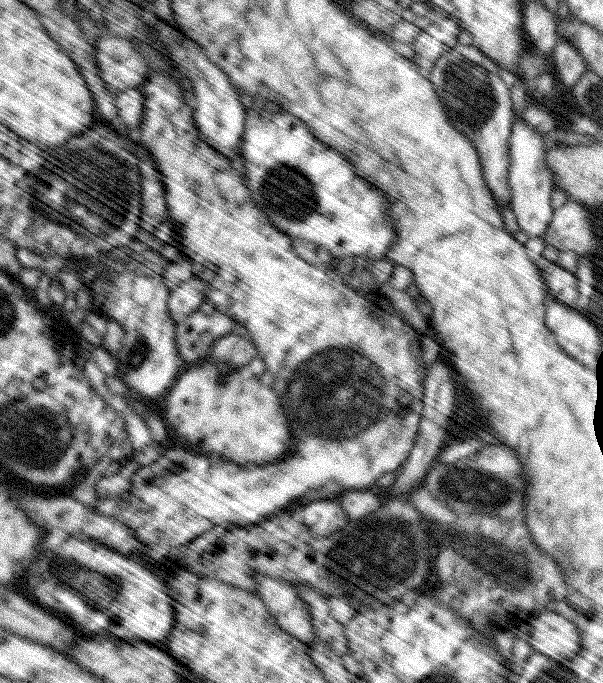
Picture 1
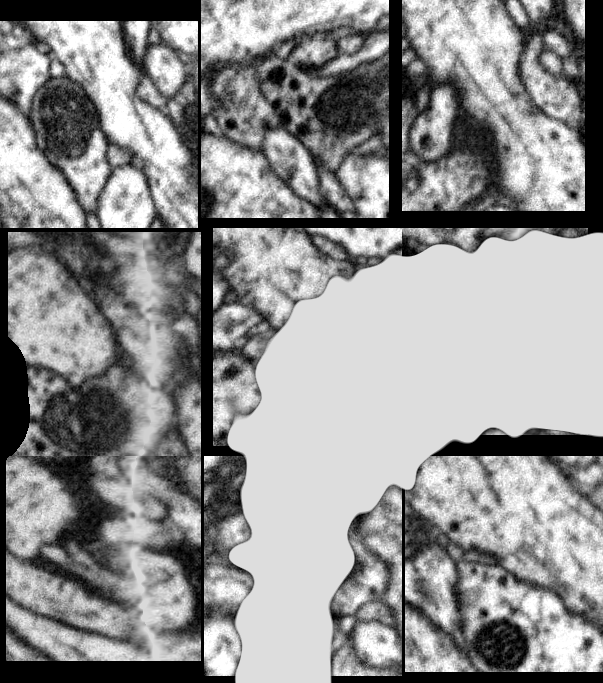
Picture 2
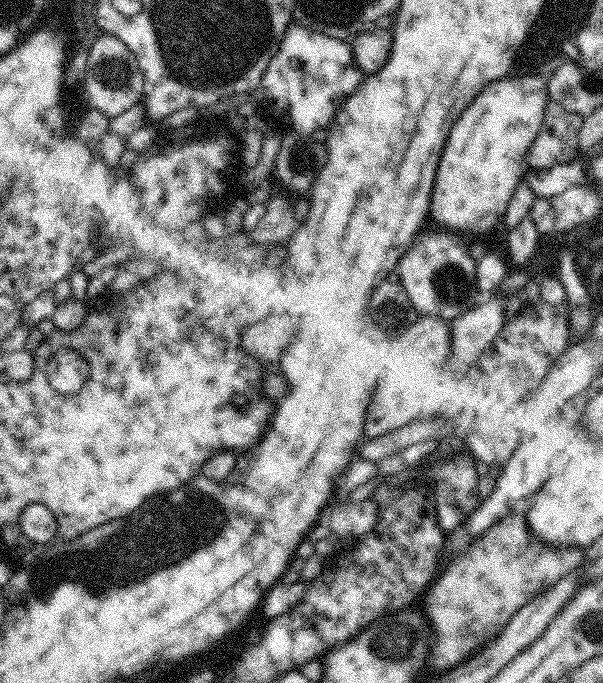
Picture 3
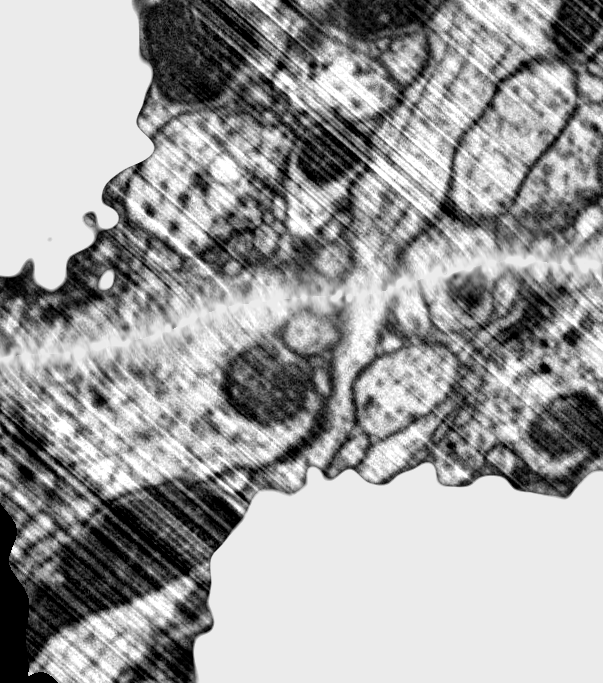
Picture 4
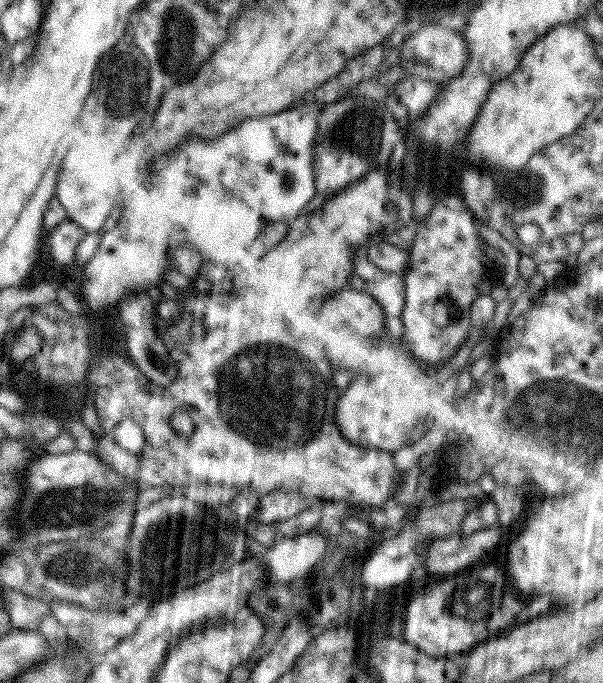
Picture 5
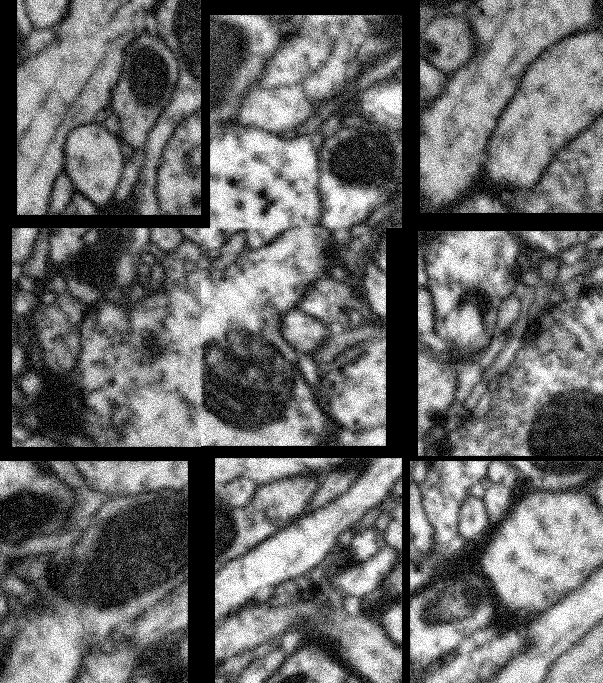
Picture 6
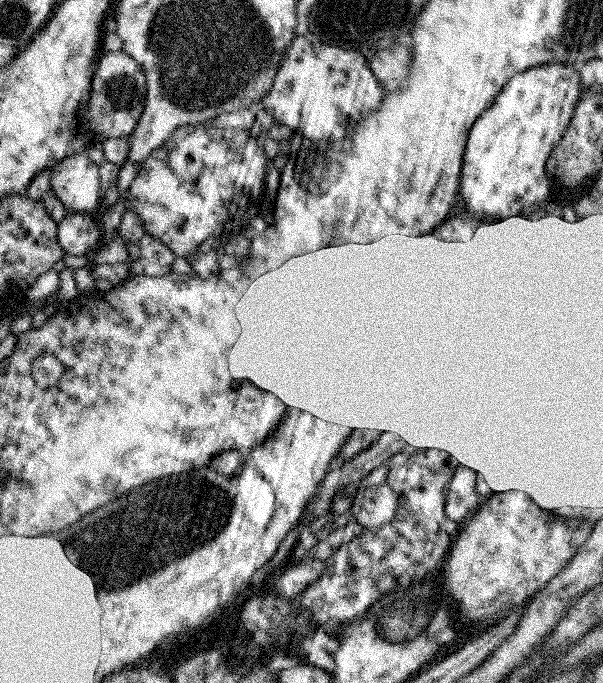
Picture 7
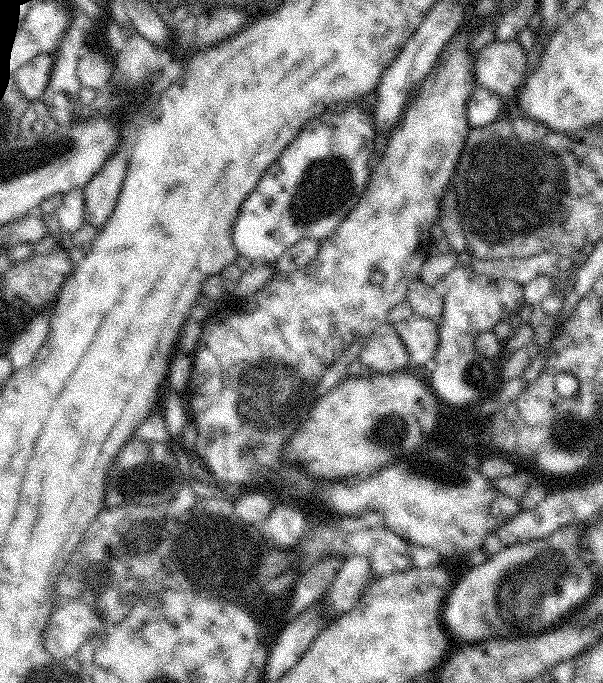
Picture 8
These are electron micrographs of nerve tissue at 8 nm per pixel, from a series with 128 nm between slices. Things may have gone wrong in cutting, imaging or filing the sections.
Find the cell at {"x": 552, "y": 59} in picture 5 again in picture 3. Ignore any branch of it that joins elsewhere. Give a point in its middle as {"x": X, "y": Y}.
{"x": 484, "y": 165}

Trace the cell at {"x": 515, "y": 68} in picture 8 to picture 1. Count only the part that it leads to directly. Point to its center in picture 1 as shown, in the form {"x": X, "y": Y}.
{"x": 120, "y": 71}

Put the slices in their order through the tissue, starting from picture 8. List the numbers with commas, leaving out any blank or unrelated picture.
8, 1, 2, 5, 6, 4, 7, 3

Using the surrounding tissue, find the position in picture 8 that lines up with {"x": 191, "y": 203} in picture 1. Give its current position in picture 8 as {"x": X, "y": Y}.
{"x": 411, "y": 203}

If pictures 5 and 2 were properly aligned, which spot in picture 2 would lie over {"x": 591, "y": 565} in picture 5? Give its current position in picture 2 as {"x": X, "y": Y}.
{"x": 27, "y": 526}

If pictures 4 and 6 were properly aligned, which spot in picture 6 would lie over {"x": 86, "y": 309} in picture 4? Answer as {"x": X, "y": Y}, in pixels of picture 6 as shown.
{"x": 107, "y": 297}

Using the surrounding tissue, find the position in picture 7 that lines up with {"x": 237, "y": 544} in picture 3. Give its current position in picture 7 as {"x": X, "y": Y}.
{"x": 233, "y": 528}

